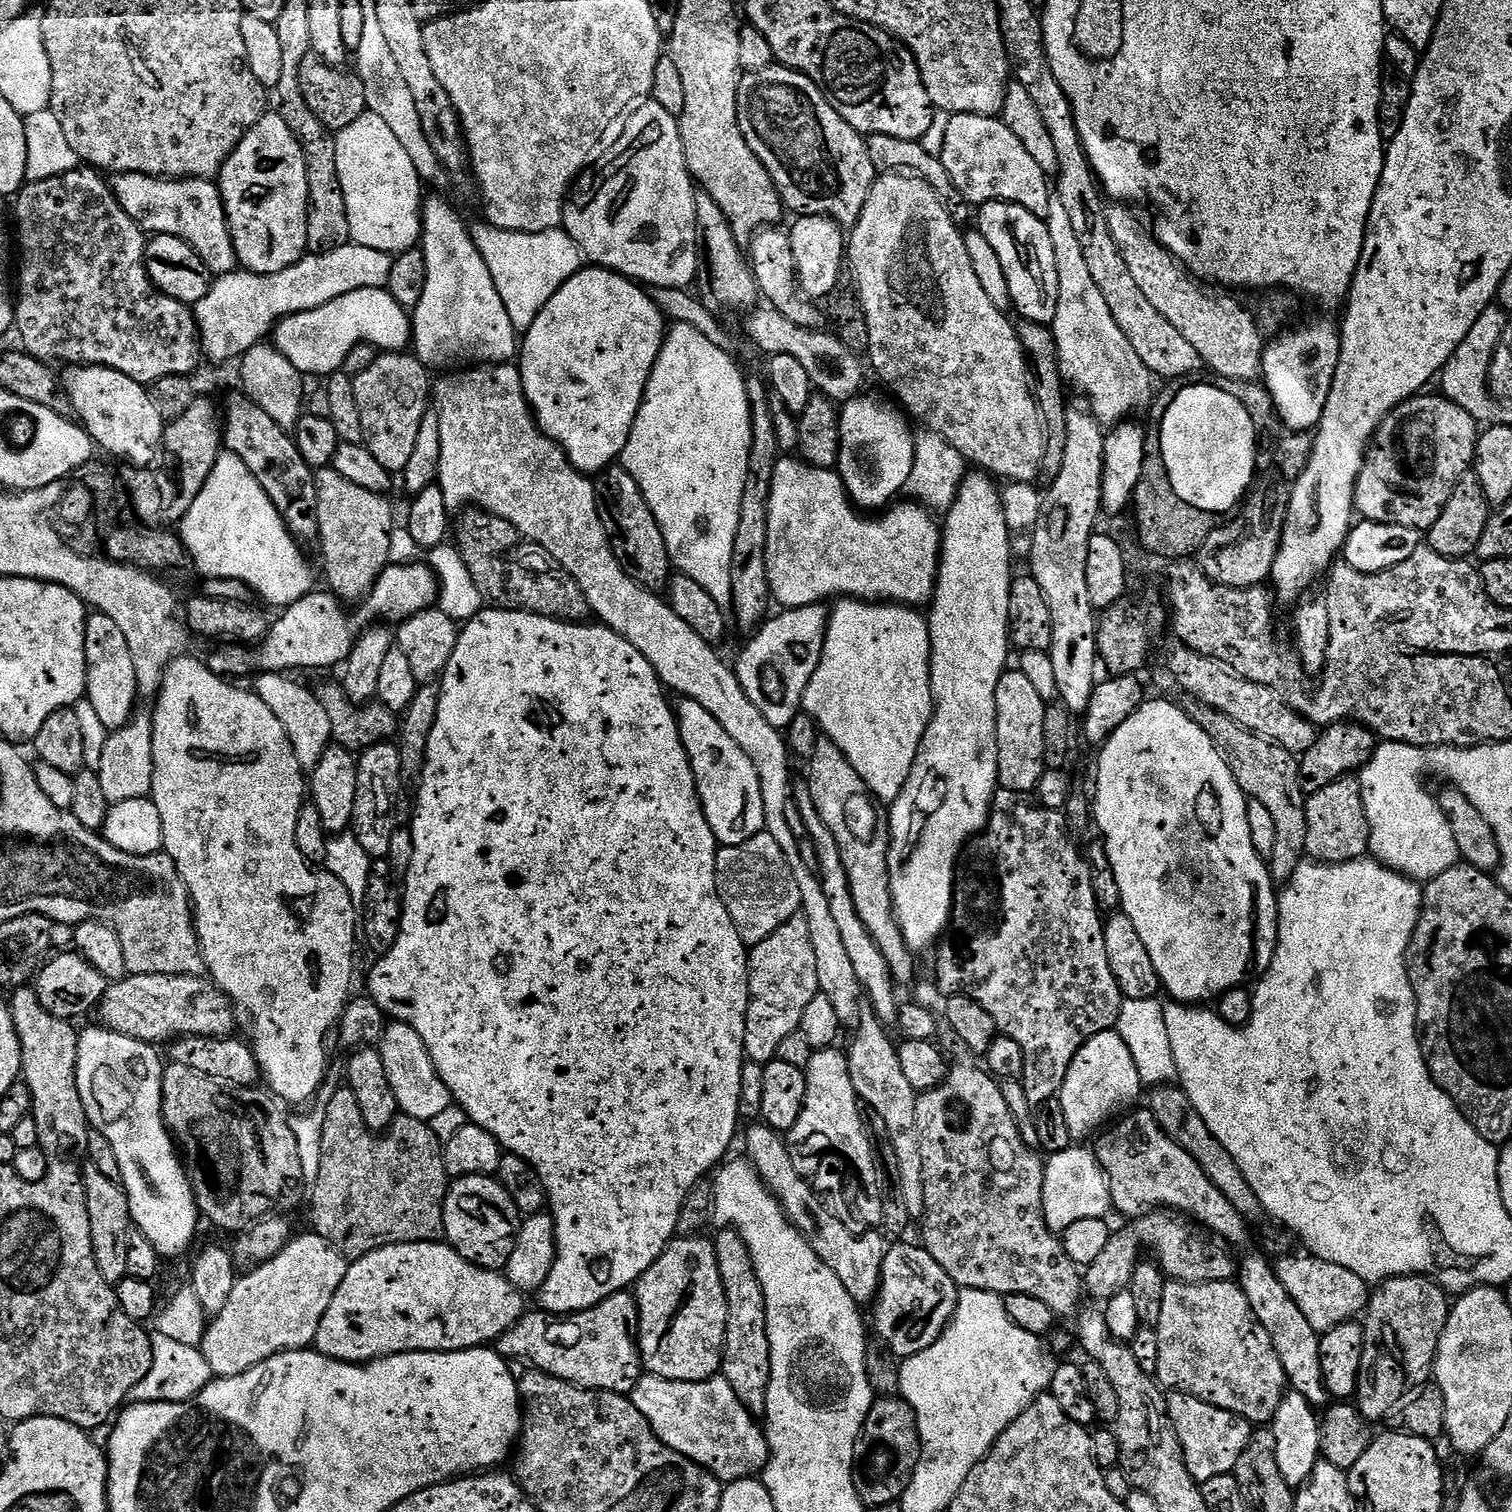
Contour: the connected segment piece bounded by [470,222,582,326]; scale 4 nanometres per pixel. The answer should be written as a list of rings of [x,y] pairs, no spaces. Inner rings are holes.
[[[481,222],[473,223],[470,231],[489,267],[498,295],[517,326],[538,318],[542,306],[546,306],[546,302],[550,302],[558,289],[582,267],[580,247],[560,228],[548,232],[507,232]]]

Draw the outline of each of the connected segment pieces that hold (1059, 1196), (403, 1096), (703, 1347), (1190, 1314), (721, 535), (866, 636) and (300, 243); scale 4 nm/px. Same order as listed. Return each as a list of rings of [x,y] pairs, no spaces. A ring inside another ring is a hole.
[[[1073,1146],[1061,1152],[1051,1153],[1044,1166],[1044,1185],[1042,1186],[1042,1206],[1044,1207],[1044,1221],[1050,1231],[1063,1234],[1074,1222],[1082,1222],[1082,1218],[1105,1219],[1113,1211],[1110,1198],[1110,1186],[1104,1167],[1096,1161],[1095,1151],[1084,1149],[1084,1146]]]
[[[389,1023],[384,1029],[384,1037],[381,1038],[378,1047],[382,1054],[382,1066],[386,1066],[386,1079],[390,1081],[394,1098],[398,1098],[398,1106],[403,1115],[425,1122],[436,1122],[448,1107],[453,1107],[450,1090],[446,1082],[442,1082],[426,1050],[426,1042],[418,1038],[418,1030],[414,1030],[408,1024]]]
[[[703,1235],[673,1238],[664,1253],[642,1274],[634,1285],[640,1319],[640,1363],[650,1376],[670,1378],[674,1382],[702,1382],[721,1371],[726,1338],[726,1294],[722,1290],[722,1274],[718,1274],[718,1258],[712,1240]]]
[[[1219,1280],[1218,1282],[1206,1282],[1205,1284],[1168,1282],[1163,1295],[1162,1316],[1155,1330],[1158,1334],[1158,1370],[1156,1371],[1155,1379],[1165,1389],[1185,1392],[1202,1402],[1210,1402],[1210,1406],[1230,1410],[1234,1415],[1242,1417],[1253,1426],[1264,1426],[1271,1422],[1280,1405],[1280,1398],[1288,1388],[1288,1379],[1282,1370],[1282,1362],[1278,1362],[1278,1350],[1274,1350],[1274,1342],[1270,1342],[1270,1334],[1266,1334],[1266,1330],[1262,1330],[1262,1322],[1256,1320],[1254,1310],[1250,1306],[1246,1294],[1240,1289],[1239,1283],[1232,1280]]]
[[[654,287],[647,289],[648,296],[663,315],[669,320],[676,320],[684,324],[676,324],[667,329],[664,345],[662,346],[654,370],[648,379],[648,385],[644,391],[644,401],[636,415],[634,426],[630,430],[630,438],[624,447],[622,463],[626,470],[638,482],[658,526],[662,530],[662,538],[666,538],[666,550],[672,559],[672,567],[677,573],[689,576],[718,602],[720,609],[727,609],[732,602],[732,591],[730,590],[730,554],[734,554],[734,534],[738,530],[738,510],[742,510],[742,489],[746,487],[746,470],[750,462],[750,442],[752,441],[752,408],[748,405],[748,387],[746,376],[740,373],[740,368],[724,352],[732,351],[736,344],[734,336],[728,332],[719,322],[719,317],[703,304],[697,295],[690,295],[689,291],[681,288]]]
[[[855,598],[837,599],[830,608],[822,656],[810,678],[810,684],[806,686],[806,694],[802,705],[803,711],[816,721],[821,733],[827,739],[832,740],[834,746],[838,746],[838,750],[842,750],[842,754],[846,754],[850,766],[854,766],[854,770],[860,772],[873,797],[880,802],[891,802],[898,798],[898,794],[904,788],[906,778],[910,778],[912,764],[916,761],[916,755],[920,753],[920,743],[926,734],[929,722],[932,721],[934,705],[932,703],[932,683],[930,682],[930,658],[932,657],[930,634],[928,633],[927,619],[921,613],[919,616],[916,612],[919,611],[915,607],[891,602],[869,602]]]
[[[269,111],[244,135],[218,177],[228,229],[241,269],[278,274],[308,252],[308,179],[302,146],[278,113]]]

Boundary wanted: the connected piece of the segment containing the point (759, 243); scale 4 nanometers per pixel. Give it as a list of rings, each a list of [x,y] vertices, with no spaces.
[[[769,226],[760,229],[755,236],[752,237],[752,243],[747,249],[747,257],[750,259],[750,267],[756,286],[761,297],[764,296],[769,305],[782,312],[790,321],[797,323],[798,326],[823,329],[826,324],[826,316],[822,311],[821,305],[813,302],[809,297],[800,291],[800,282],[796,278],[796,259],[794,258],[794,250],[791,235],[787,231]]]

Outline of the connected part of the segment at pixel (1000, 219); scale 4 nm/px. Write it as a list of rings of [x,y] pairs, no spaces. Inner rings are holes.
[[[1005,200],[979,205],[978,212],[978,230],[1002,261],[1006,283],[1010,286],[1012,308],[1020,311],[1019,315],[1025,320],[1051,325],[1058,310],[1058,266],[1054,266],[1054,247],[1045,221],[1030,214],[1030,210],[1008,204]]]

